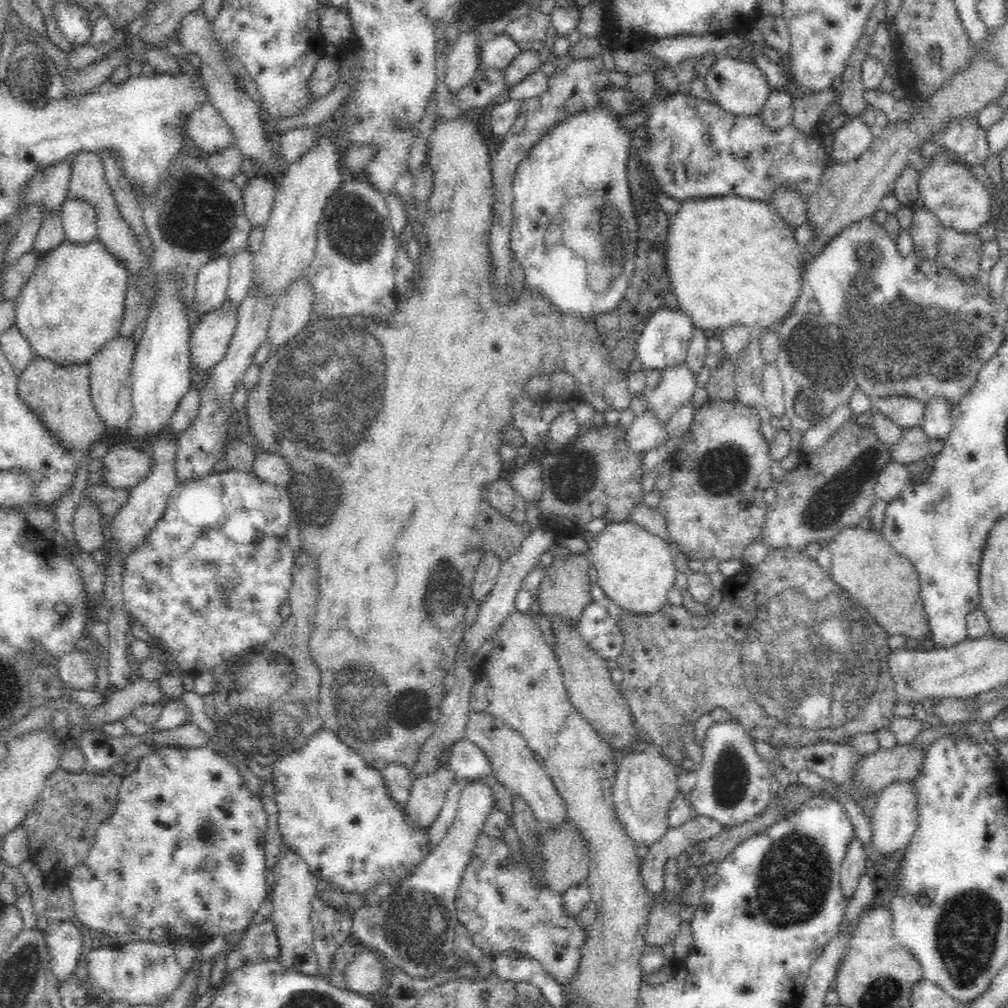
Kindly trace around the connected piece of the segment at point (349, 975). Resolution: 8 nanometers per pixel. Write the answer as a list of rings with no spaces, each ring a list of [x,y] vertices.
[[[358,950],[356,958],[348,962],[346,968],[342,968],[342,978],[350,986],[352,992],[360,994],[376,994],[388,984],[388,978],[384,976],[384,958],[380,954],[372,954],[368,950]]]

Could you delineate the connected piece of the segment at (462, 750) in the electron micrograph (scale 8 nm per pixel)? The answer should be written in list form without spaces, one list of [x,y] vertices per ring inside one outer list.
[[[466,738],[452,744],[446,766],[456,778],[466,778],[472,782],[484,782],[484,778],[492,776],[492,766],[484,750]]]

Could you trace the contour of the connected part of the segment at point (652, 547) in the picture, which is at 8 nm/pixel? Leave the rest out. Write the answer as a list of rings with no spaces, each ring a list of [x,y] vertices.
[[[626,522],[608,524],[600,534],[584,534],[590,546],[590,566],[598,570],[598,586],[604,596],[630,614],[658,614],[668,604],[668,592],[676,584],[676,564],[670,546],[648,530]]]

